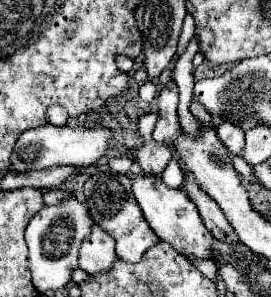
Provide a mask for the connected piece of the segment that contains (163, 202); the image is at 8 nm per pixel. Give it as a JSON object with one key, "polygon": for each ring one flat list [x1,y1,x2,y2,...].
{"polygon":[[136,176,132,178,132,186,134,186,134,196,144,212,146,222,150,224,150,228,156,232,156,236,162,242,168,242,170,246,174,246,182,256,186,256,186,260,212,260,212,234,210,230,204,226,196,204,180,190,180,188,168,188,162,180,152,178,152,176]]}

